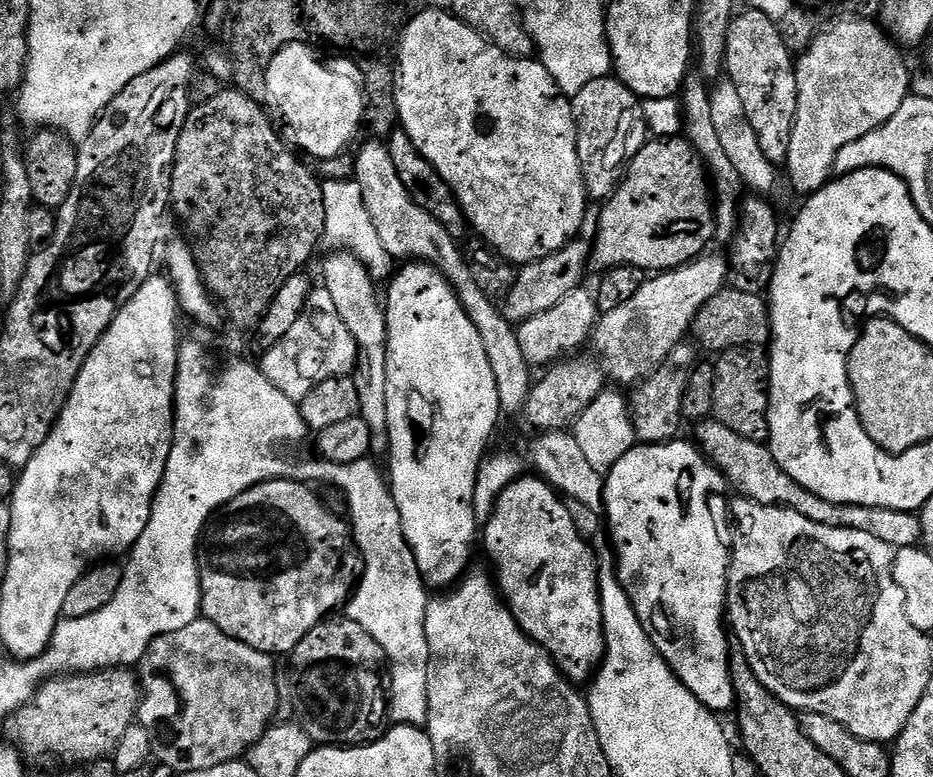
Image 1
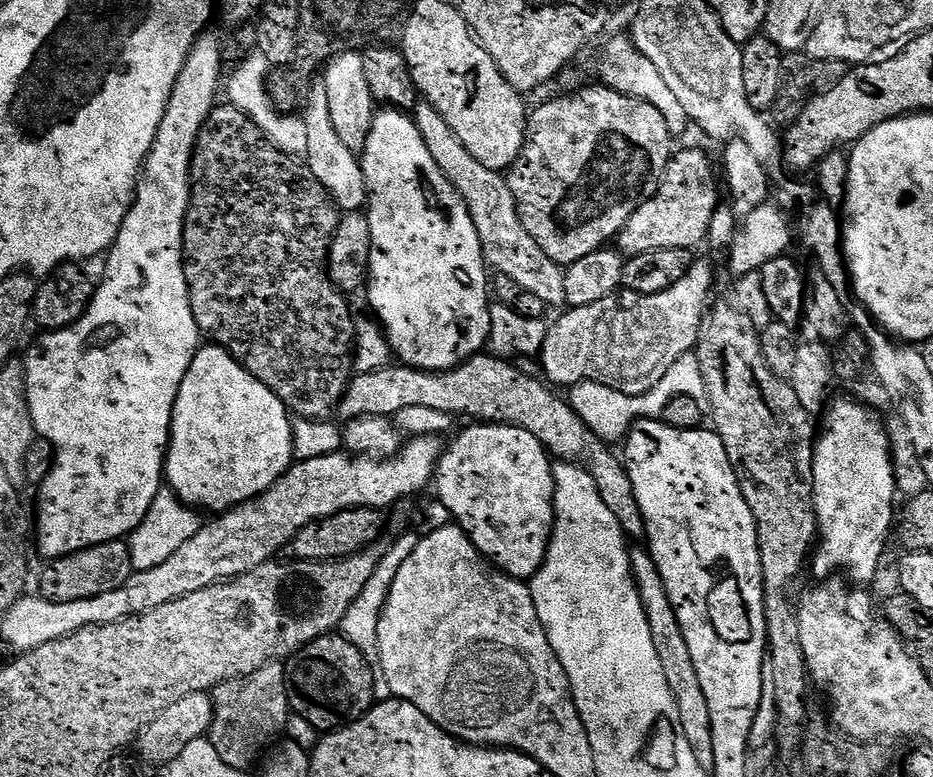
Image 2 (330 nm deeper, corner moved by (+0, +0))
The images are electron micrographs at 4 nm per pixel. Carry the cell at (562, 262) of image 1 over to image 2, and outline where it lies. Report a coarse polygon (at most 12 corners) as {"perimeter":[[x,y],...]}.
{"perimeter":[[679,149],[616,237],[625,257],[696,250],[722,200],[712,160]]}

